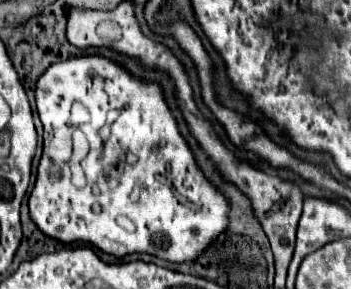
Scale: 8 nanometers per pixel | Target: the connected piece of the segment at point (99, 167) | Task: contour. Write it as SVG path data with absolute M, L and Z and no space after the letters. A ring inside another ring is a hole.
M71 56L63 62L55 62L40 76L35 100L37 112L43 120L43 156L37 168L37 182L27 204L31 220L45 236L65 244L83 240L117 258L127 254L151 254L169 262L195 262L217 240L217 236L227 230L227 214L231 204L223 192L207 180L203 170L199 170L195 154L179 134L177 122L163 98L163 88L159 84L143 82L133 72L127 72L125 66L105 56ZM75 100L89 106L93 116L91 122L69 122ZM80 125L93 146L89 156L81 160L87 176L87 184L81 188L71 182L69 165L73 151L72 135ZM101 132L107 132L107 136L103 138ZM125 218L131 220L133 230L123 224Z

